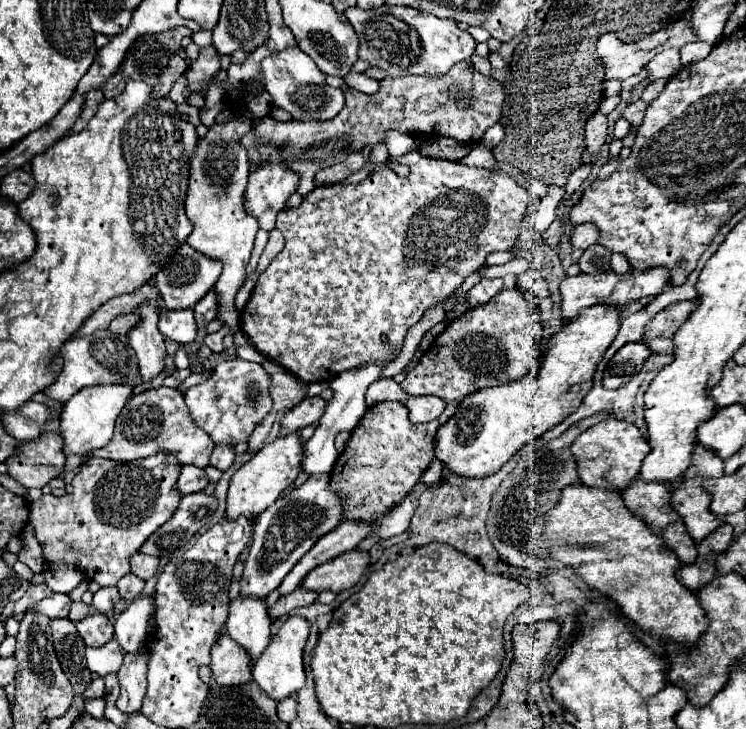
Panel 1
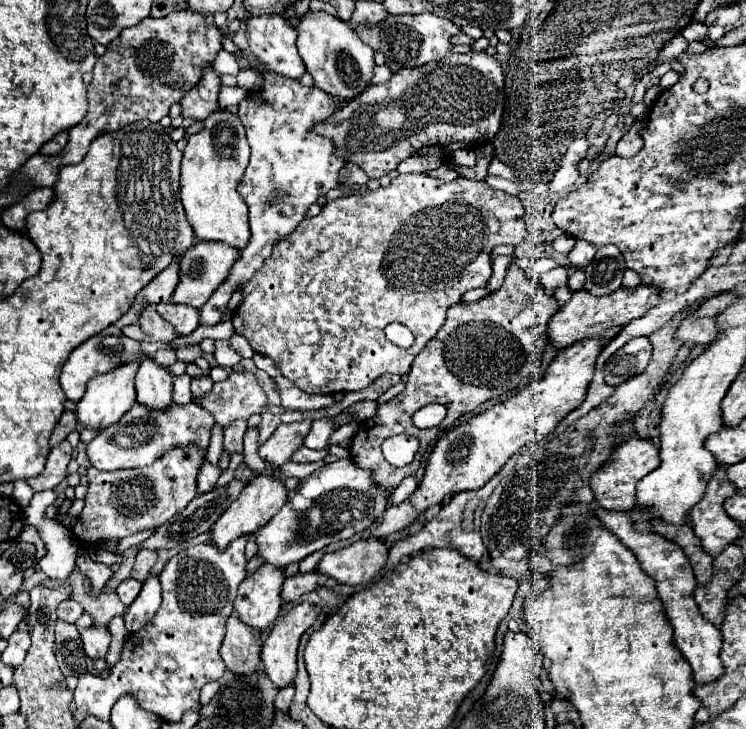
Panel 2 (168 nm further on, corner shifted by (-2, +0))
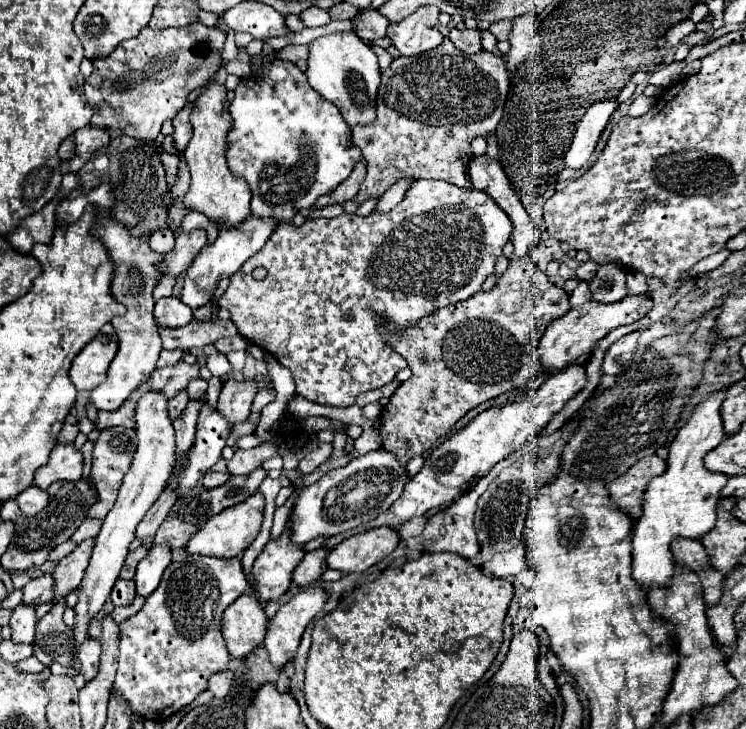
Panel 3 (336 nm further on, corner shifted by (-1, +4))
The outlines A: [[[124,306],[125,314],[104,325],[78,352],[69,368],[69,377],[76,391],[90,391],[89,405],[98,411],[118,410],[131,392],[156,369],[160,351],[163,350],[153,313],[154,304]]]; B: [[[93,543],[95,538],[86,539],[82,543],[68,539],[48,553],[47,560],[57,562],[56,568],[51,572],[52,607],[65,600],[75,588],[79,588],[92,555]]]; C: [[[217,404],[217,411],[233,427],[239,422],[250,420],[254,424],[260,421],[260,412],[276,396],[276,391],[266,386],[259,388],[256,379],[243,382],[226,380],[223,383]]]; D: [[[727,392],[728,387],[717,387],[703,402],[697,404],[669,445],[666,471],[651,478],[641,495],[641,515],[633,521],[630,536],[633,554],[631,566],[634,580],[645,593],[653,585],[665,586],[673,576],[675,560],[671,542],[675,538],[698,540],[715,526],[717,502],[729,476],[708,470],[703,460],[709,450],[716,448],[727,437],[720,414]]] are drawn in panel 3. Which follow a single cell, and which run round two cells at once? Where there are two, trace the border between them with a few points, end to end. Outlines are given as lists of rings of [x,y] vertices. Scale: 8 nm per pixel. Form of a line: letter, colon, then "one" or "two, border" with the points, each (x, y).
A: two, border (111, 323), (118, 338), (117, 349), (109, 362), (104, 380), (90, 391)
B: two, border (79, 543), (70, 553), (57, 562)
C: two, border (259, 388), (250, 404), (249, 417)
D: one

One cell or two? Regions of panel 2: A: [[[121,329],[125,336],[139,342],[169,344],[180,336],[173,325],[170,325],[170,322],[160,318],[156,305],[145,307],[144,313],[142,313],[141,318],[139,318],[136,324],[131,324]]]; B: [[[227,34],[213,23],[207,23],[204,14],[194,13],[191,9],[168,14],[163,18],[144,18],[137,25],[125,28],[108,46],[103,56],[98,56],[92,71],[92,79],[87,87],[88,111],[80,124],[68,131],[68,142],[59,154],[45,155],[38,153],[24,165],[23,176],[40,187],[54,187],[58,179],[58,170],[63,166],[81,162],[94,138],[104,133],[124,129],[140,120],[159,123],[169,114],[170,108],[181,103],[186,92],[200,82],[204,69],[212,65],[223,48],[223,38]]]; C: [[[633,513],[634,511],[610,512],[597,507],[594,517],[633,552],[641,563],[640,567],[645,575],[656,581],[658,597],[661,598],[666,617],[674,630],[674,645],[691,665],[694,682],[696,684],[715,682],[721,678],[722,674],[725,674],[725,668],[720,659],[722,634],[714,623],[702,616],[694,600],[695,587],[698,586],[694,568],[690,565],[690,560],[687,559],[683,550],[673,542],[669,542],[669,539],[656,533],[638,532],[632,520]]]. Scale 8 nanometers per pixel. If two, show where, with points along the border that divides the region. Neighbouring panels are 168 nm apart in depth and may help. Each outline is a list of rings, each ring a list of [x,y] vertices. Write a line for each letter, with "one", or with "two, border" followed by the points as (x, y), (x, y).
A: one
B: one
C: one

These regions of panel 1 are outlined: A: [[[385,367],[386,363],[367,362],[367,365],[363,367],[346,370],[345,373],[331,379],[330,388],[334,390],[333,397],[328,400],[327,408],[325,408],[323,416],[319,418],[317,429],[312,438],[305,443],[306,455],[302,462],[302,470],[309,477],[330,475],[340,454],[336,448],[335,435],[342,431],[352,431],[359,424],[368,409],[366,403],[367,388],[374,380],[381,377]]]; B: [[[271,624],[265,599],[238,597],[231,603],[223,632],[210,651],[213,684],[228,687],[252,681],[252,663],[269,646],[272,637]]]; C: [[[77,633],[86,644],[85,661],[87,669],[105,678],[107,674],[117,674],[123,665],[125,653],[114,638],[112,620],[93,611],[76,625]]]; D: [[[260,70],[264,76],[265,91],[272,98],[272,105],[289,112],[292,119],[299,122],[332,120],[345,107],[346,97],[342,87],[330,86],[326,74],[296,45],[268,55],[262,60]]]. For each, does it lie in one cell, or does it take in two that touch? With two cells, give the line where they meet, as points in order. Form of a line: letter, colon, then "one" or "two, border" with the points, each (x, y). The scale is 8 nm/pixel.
A: one
B: two, border (223, 632), (245, 652), (252, 662)
C: two, border (113, 638), (102, 645), (86, 646)
D: one

